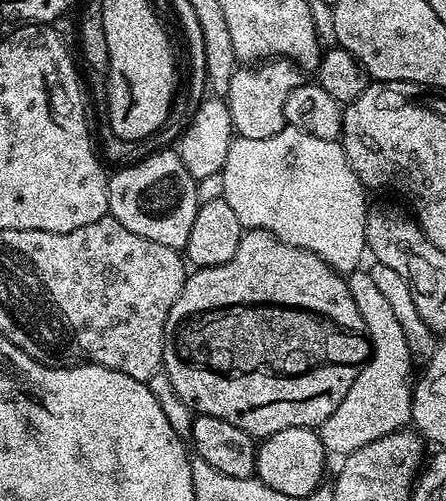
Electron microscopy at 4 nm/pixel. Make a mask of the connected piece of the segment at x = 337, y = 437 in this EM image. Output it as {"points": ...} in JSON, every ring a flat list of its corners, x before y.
{"points":[[356,270,346,277,346,281,355,310,365,318,367,336,371,340,371,359,363,365,357,378,353,378,349,394,341,398,341,406,337,406,337,410,333,410,317,429,323,449,336,458,353,454,353,450,361,450,361,446,369,446,369,442,377,442,377,438,385,438,385,434,406,429,411,424,413,391,411,350,385,294,377,290,370,271]]}

